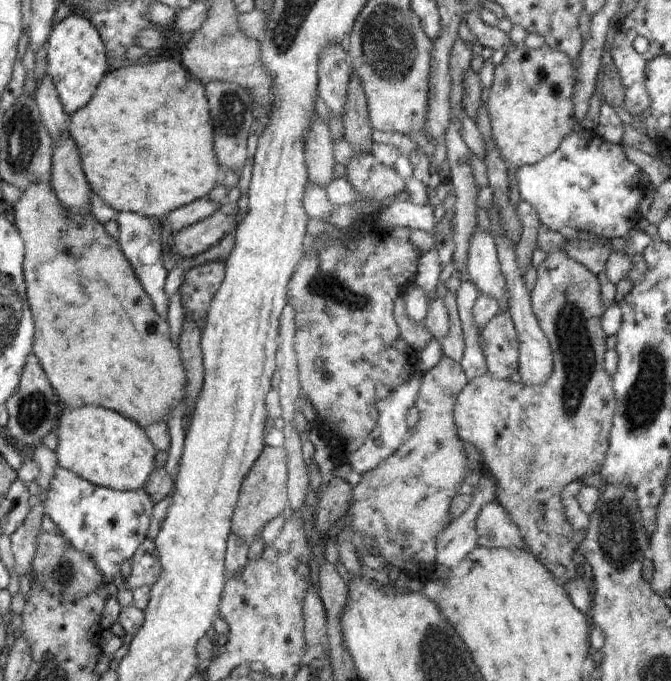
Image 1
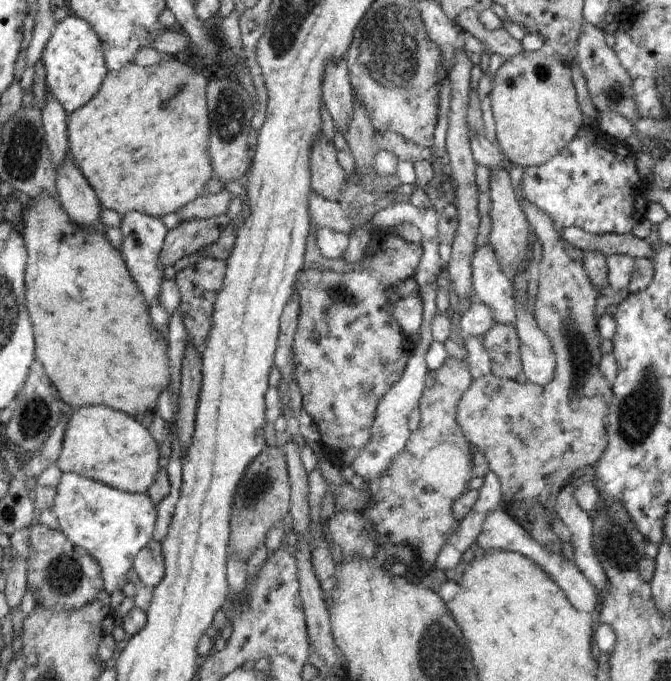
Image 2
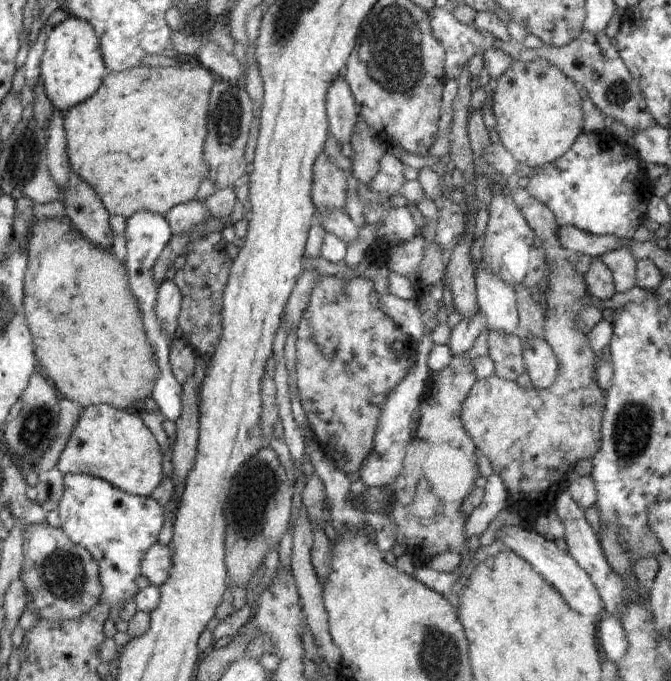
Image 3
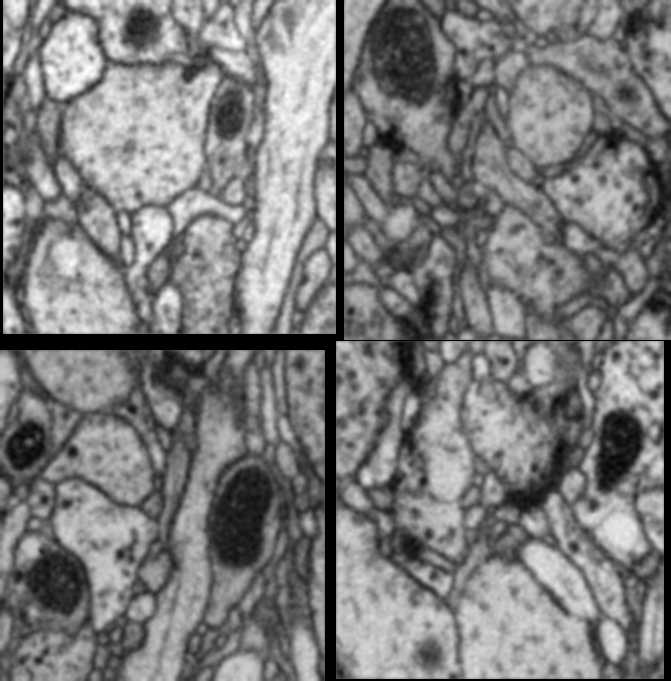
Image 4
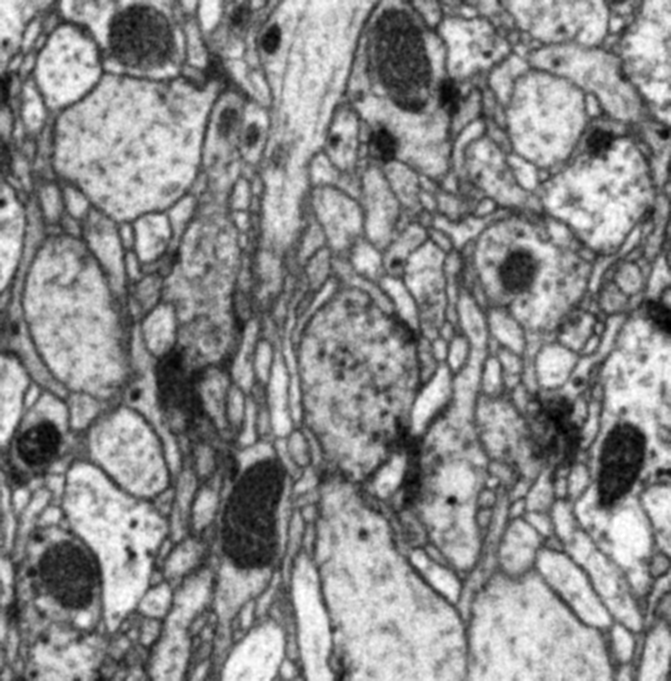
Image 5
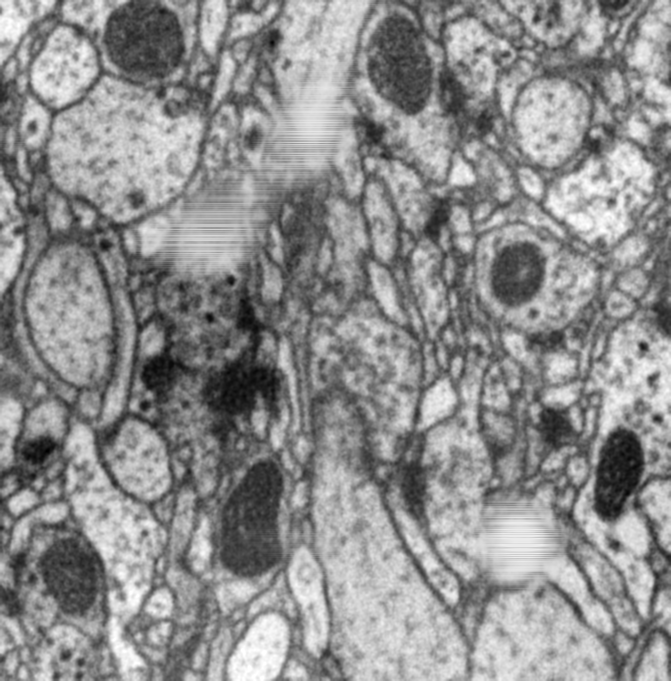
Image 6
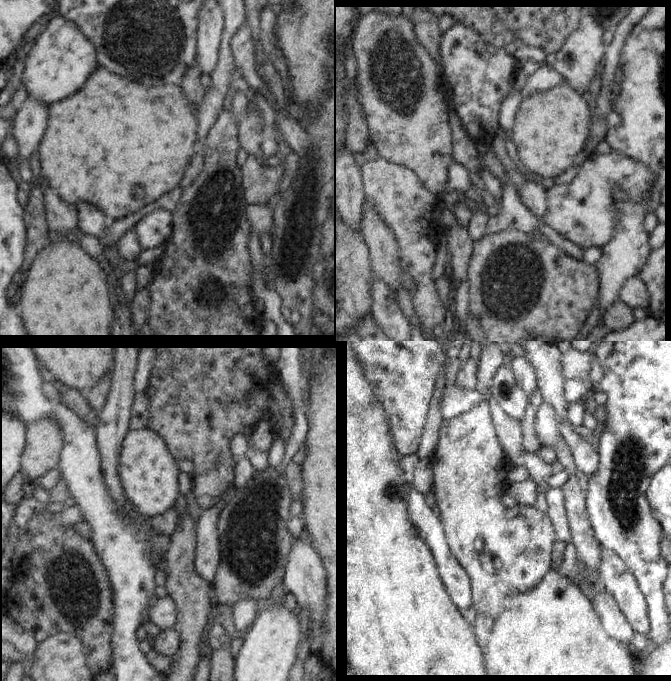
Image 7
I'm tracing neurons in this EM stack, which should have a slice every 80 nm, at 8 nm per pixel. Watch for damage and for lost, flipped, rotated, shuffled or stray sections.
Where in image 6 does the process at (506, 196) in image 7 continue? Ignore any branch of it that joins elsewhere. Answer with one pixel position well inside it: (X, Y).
(520, 210)

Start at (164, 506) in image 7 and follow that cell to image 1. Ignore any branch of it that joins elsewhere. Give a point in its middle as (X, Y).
(101, 446)

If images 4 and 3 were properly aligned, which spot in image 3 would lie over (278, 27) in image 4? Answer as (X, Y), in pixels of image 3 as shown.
(276, 34)

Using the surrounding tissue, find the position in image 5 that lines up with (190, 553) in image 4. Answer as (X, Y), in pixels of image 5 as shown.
(201, 544)

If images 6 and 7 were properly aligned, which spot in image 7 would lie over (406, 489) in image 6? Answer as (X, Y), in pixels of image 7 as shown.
(417, 483)

